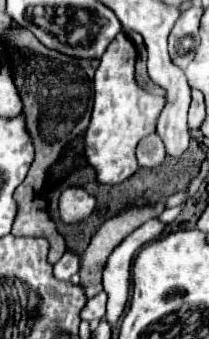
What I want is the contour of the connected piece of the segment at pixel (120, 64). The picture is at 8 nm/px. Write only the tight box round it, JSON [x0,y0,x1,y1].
[85,34,165,184]

